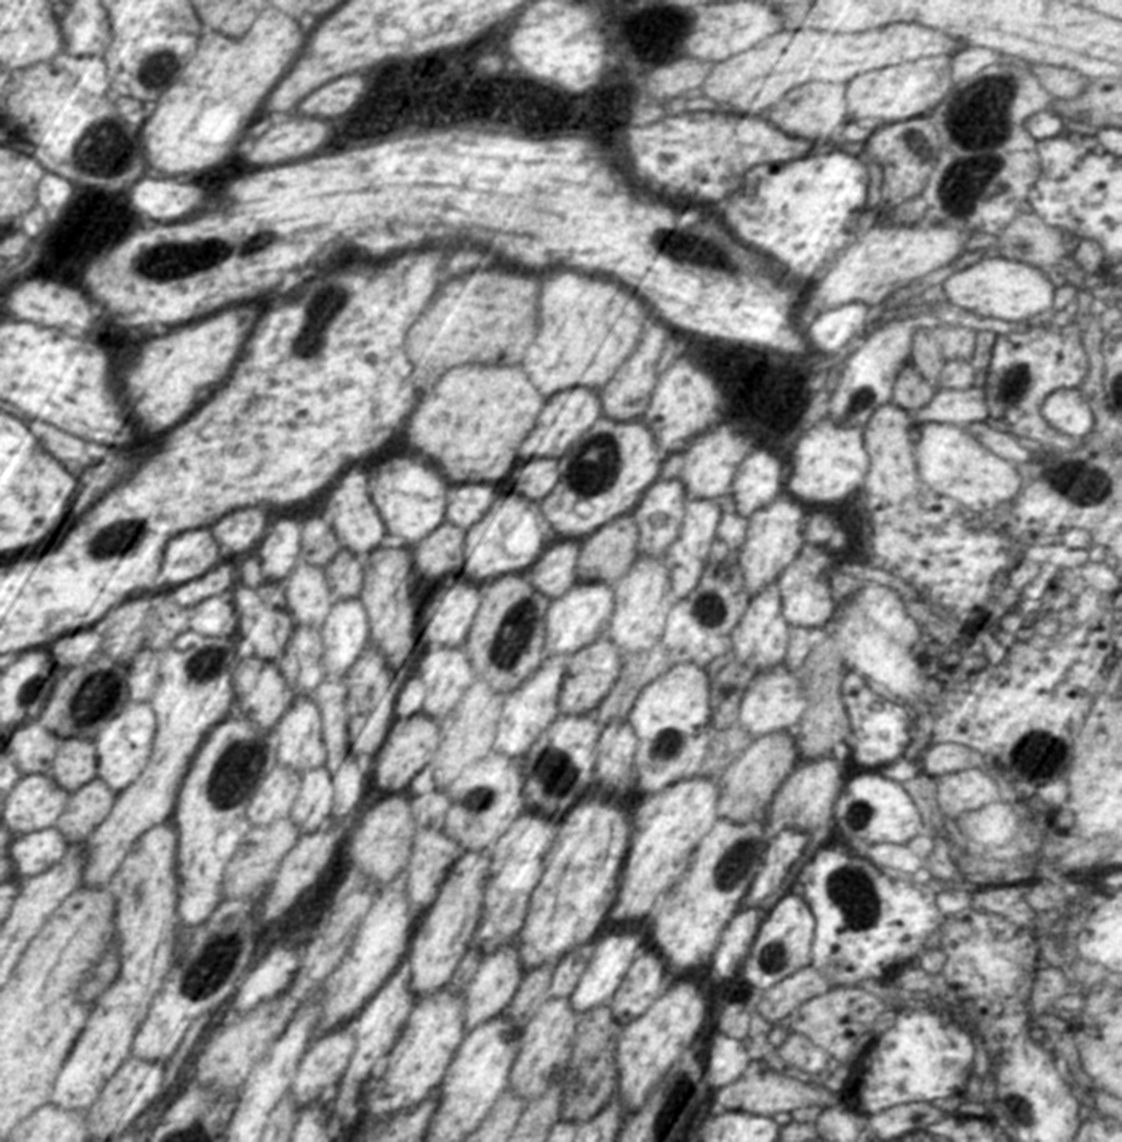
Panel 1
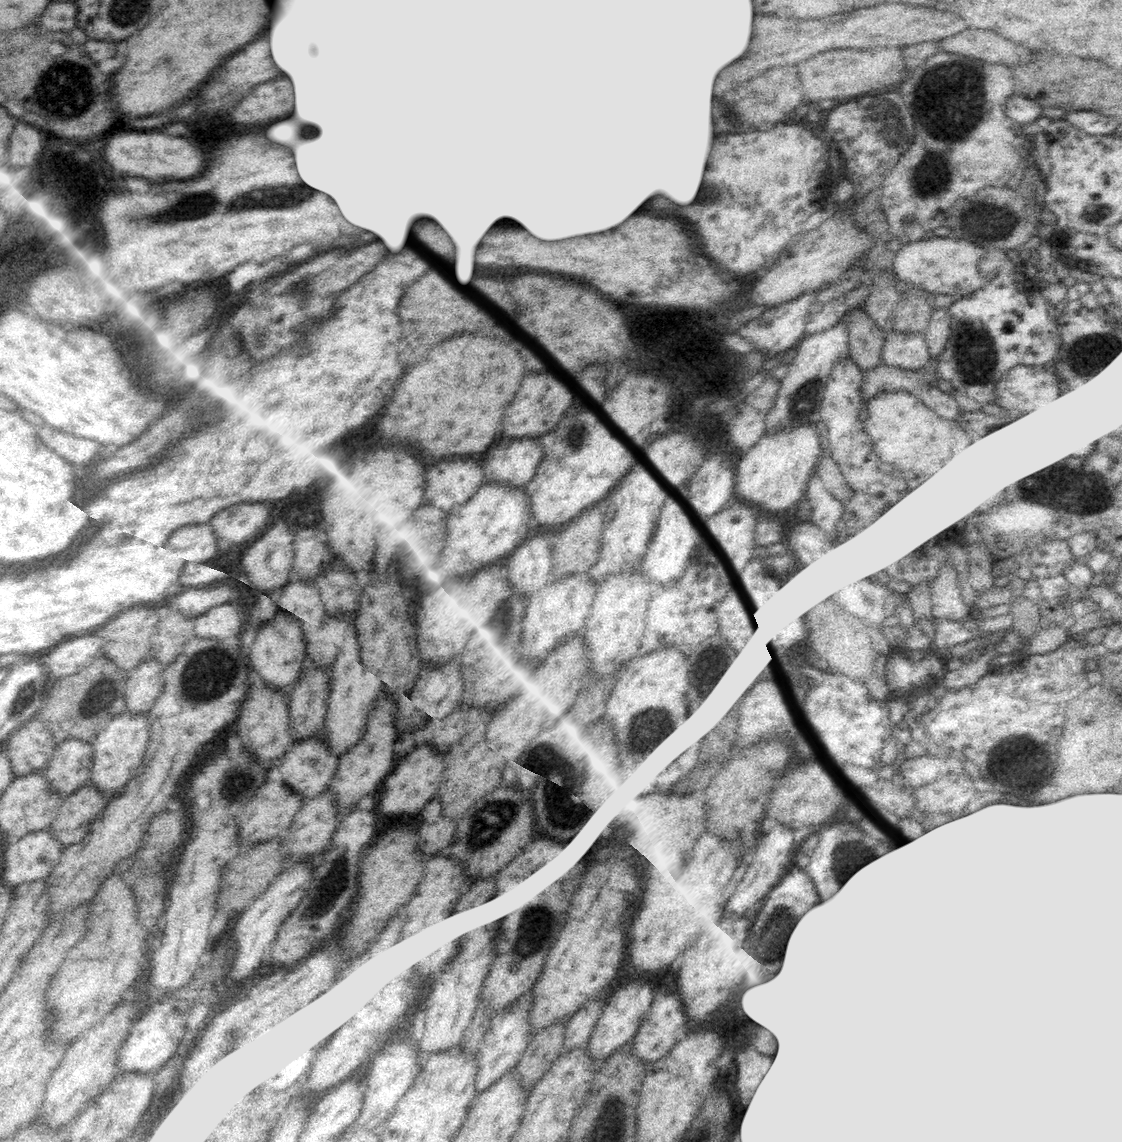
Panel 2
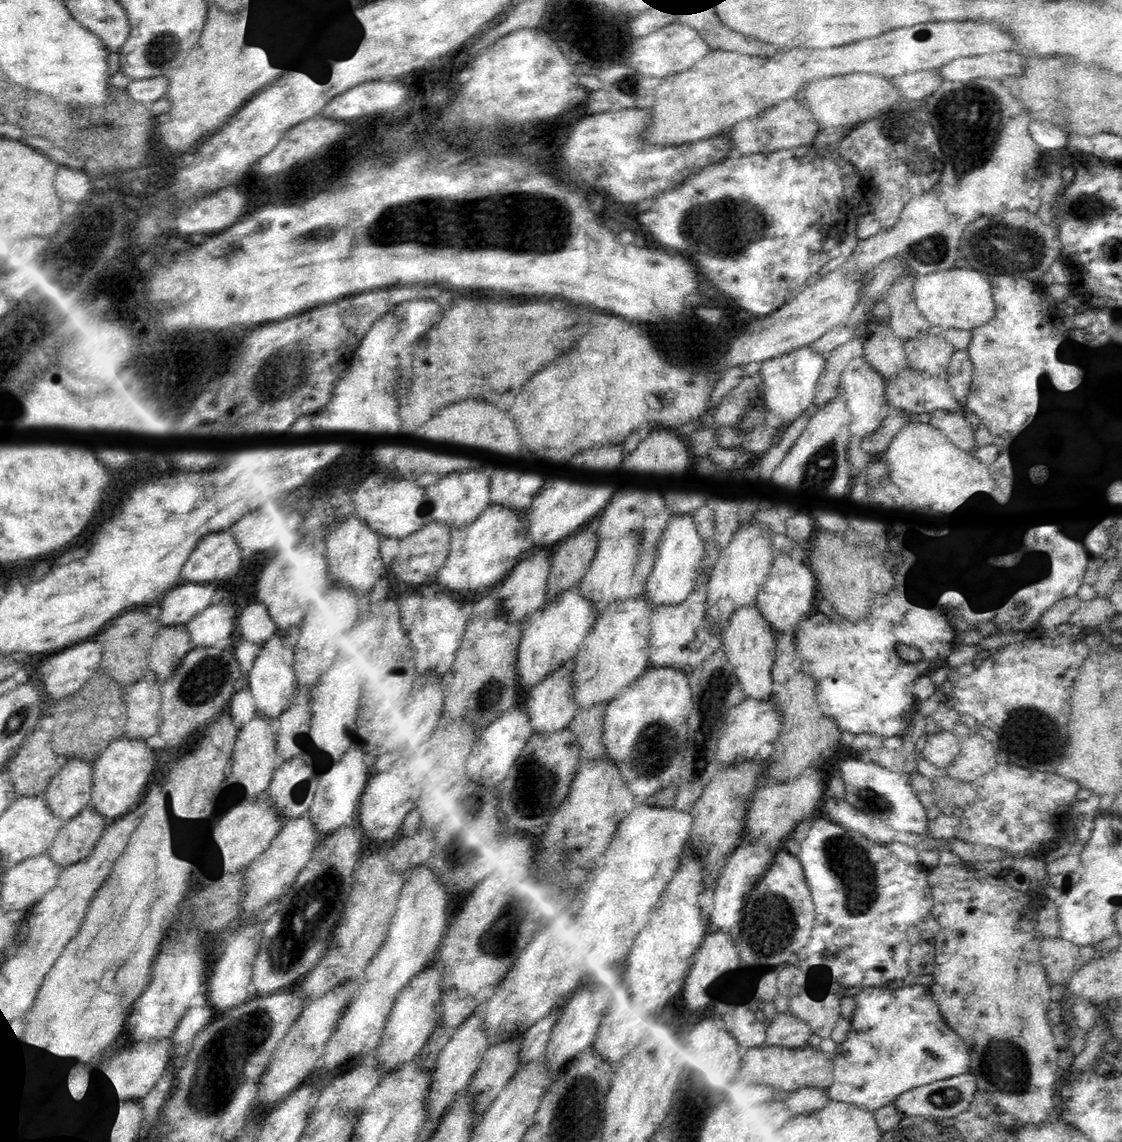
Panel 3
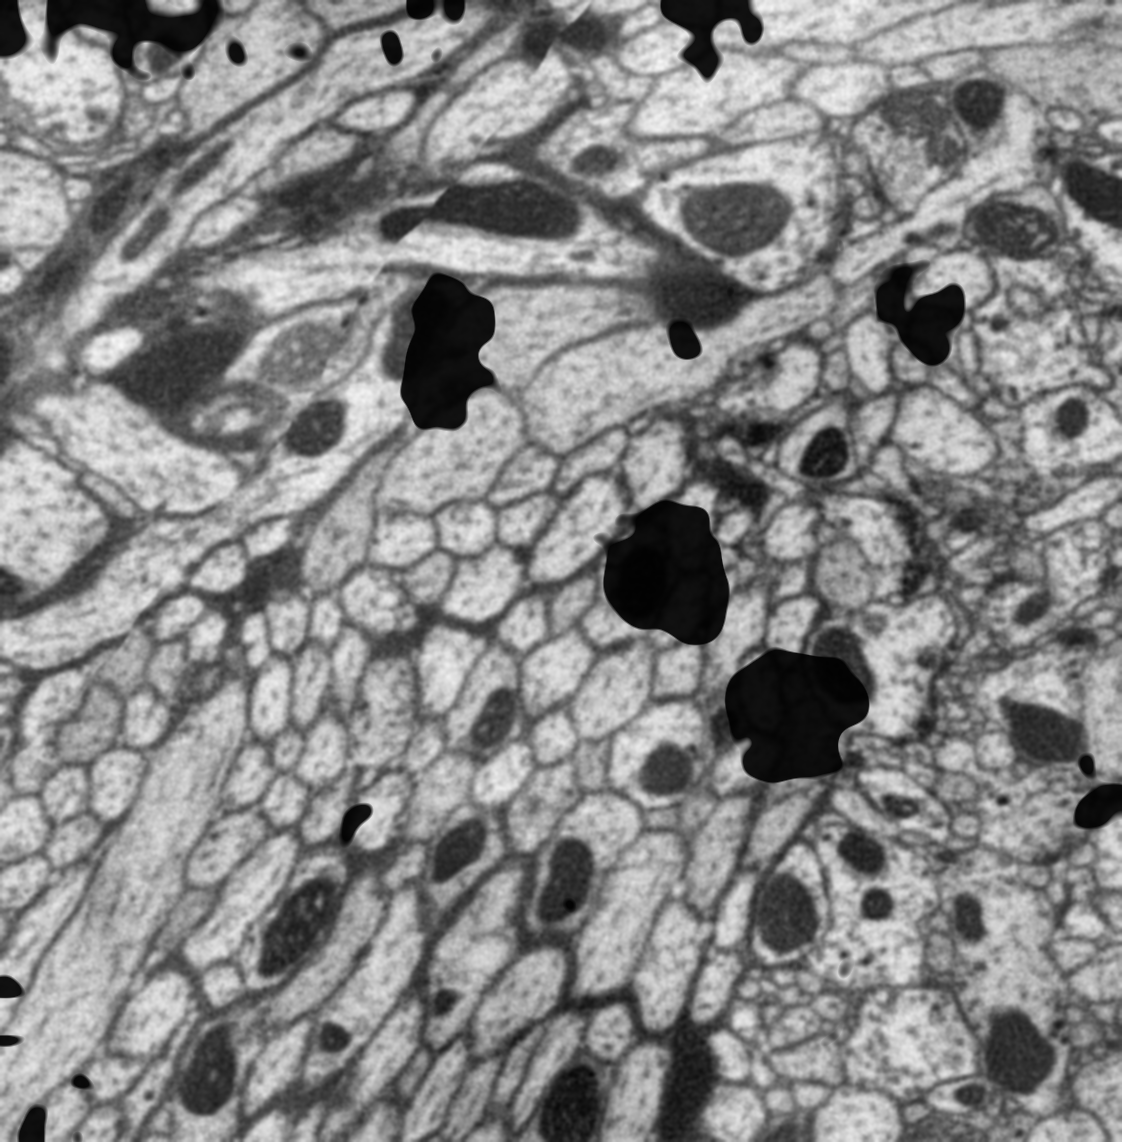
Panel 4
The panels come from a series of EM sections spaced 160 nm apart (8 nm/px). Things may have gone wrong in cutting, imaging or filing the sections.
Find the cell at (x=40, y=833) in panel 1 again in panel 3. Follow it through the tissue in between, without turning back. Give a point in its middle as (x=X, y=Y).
(x=23, y=885)

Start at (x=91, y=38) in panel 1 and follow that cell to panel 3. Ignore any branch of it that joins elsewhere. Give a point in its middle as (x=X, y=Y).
(x=94, y=6)

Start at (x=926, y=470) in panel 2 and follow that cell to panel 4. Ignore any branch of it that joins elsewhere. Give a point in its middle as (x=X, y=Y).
(x=943, y=438)

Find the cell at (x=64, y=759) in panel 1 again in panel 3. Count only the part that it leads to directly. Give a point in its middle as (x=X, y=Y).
(x=70, y=791)

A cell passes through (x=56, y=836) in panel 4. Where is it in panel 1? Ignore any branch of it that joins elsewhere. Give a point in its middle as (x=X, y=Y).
(x=92, y=805)

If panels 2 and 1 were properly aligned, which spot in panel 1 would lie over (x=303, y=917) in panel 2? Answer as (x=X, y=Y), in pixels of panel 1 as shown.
(x=294, y=917)

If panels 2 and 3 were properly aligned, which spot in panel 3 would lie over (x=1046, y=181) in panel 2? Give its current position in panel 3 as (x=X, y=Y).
(x=1068, y=207)

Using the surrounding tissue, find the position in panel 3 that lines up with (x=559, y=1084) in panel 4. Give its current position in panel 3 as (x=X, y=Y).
(x=557, y=1099)

